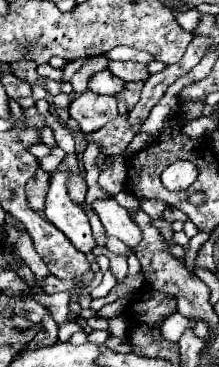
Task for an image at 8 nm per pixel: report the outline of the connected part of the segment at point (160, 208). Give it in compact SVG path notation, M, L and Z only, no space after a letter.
M140 200L140 208L150 214L150 218L158 220L162 216L162 212L166 210L166 202L162 200Z

